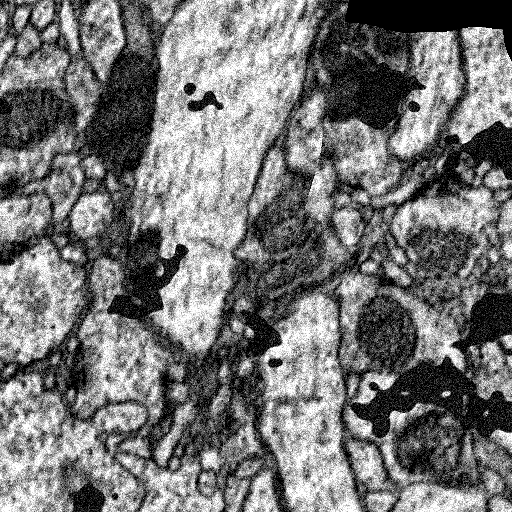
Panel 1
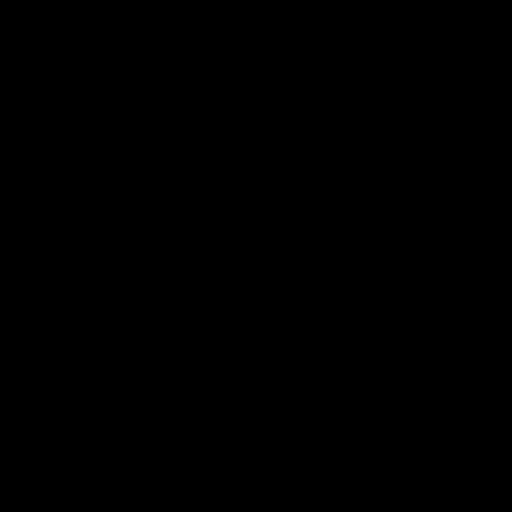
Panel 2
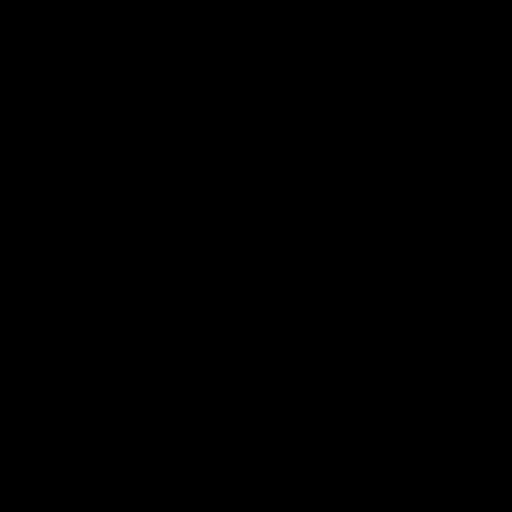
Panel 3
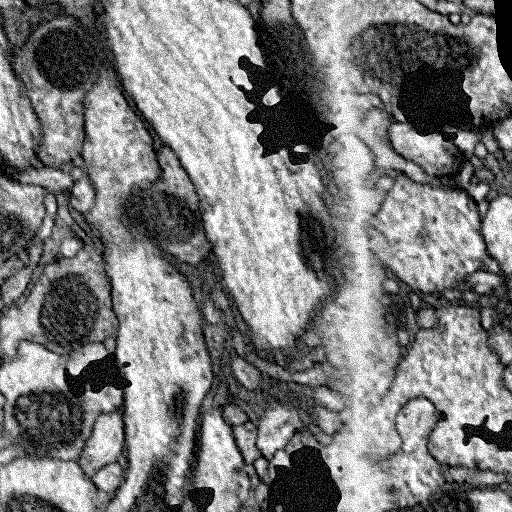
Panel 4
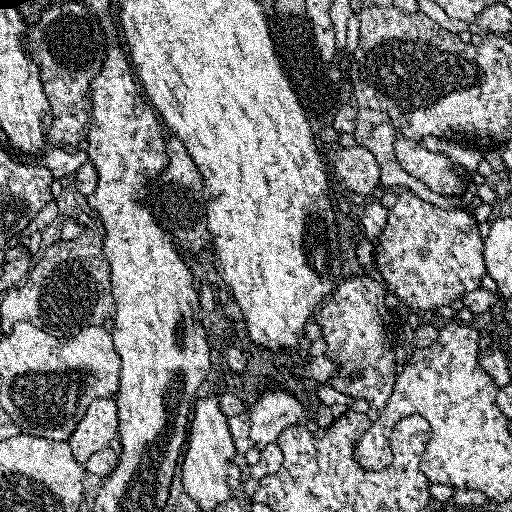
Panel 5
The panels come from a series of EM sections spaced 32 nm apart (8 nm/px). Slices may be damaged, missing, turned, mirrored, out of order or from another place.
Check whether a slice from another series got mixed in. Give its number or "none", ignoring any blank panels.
none

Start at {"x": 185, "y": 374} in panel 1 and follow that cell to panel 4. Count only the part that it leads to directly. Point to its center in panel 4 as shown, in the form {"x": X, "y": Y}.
{"x": 310, "y": 338}

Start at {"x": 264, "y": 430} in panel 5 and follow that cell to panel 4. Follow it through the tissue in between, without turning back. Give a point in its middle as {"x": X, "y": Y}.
{"x": 279, "y": 424}

